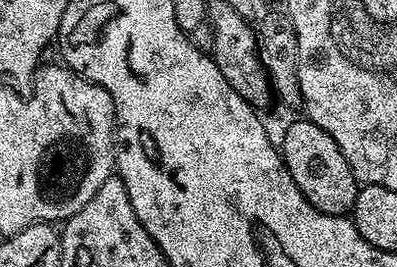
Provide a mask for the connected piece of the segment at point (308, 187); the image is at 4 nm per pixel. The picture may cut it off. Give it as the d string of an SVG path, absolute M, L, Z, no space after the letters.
M306 118L293 121L283 132L281 155L293 182L297 182L297 190L305 194L316 210L330 216L347 216L354 209L361 185L349 162L345 162L341 146L337 146L337 142L333 142L333 138L329 138L321 126Z

